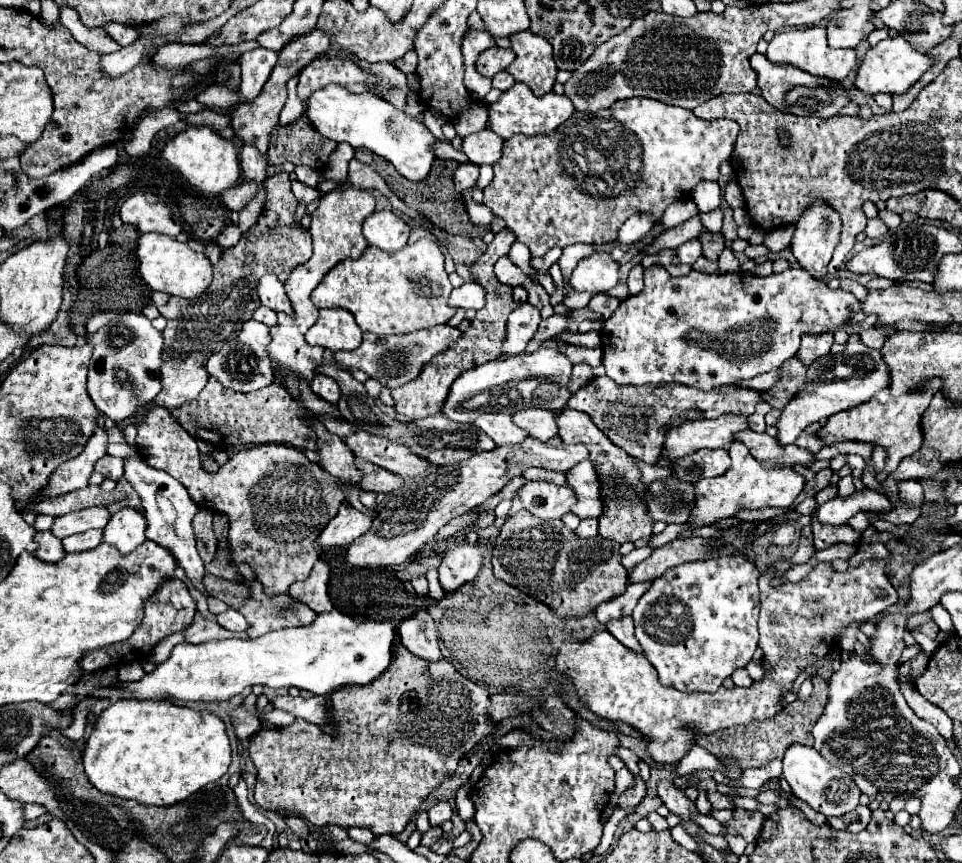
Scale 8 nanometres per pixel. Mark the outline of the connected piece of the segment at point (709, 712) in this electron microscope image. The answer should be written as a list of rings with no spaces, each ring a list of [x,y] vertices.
[[[780,561],[760,577],[760,647],[764,649],[764,661],[772,665],[772,671],[760,683],[748,689],[720,687],[716,693],[682,693],[672,687],[664,687],[658,681],[656,669],[644,655],[630,651],[614,641],[608,631],[600,631],[584,641],[564,641],[558,649],[554,669],[568,677],[580,701],[592,713],[624,721],[636,727],[648,741],[648,753],[658,763],[680,761],[694,745],[694,733],[684,725],[696,725],[696,733],[714,733],[718,729],[748,725],[754,719],[774,717],[782,711],[780,699],[792,691],[794,679],[802,669],[826,657],[836,643],[834,633],[844,631],[850,623],[870,621],[878,613],[898,603],[898,593],[884,575],[886,561],[864,561],[860,567],[848,567],[846,573],[832,571],[830,563],[820,563],[800,583],[784,583],[782,587],[770,587],[770,579],[790,569],[790,561]]]

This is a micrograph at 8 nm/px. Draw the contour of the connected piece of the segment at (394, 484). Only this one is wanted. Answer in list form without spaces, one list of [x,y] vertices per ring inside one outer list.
[[[356,459],[356,467],[362,471],[362,479],[358,483],[358,487],[362,491],[372,491],[372,493],[388,493],[388,491],[396,491],[402,487],[402,479],[400,475],[394,475],[378,465],[372,465],[368,461]]]

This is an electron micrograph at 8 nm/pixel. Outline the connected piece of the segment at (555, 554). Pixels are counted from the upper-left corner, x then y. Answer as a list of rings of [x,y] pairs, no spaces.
[[[526,511],[508,517],[492,549],[492,571],[498,579],[538,599],[560,619],[580,619],[600,603],[626,591],[626,569],[618,553],[620,543],[592,537],[580,539],[560,519],[542,521]]]

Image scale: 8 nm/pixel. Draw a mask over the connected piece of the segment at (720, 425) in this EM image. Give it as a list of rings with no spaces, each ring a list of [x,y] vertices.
[[[722,415],[718,419],[702,419],[702,421],[686,421],[680,427],[674,427],[666,435],[664,453],[670,461],[674,457],[684,457],[698,449],[728,449],[734,439],[732,435],[748,429],[746,417]]]

